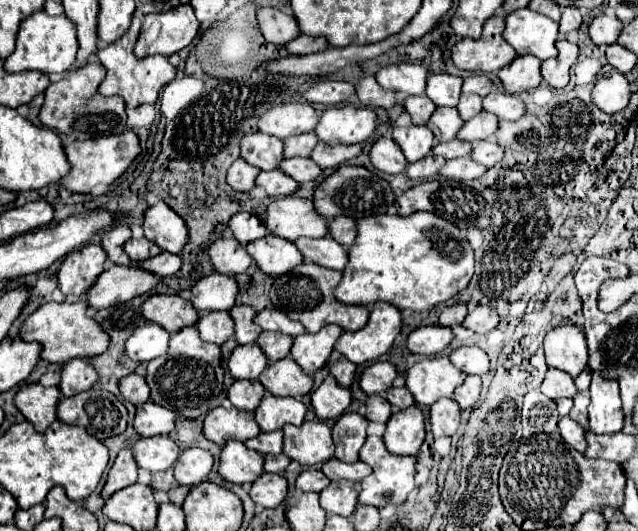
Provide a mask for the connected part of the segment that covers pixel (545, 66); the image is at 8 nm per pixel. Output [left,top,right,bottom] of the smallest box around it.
[541,39,579,89]

